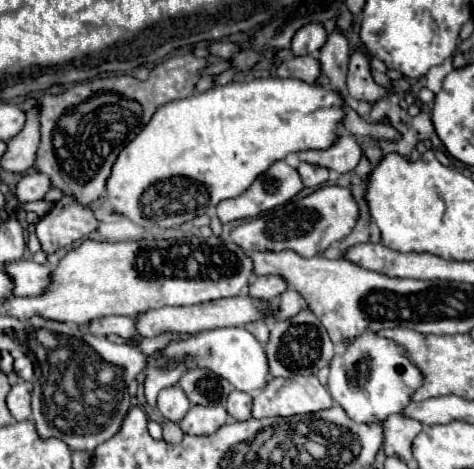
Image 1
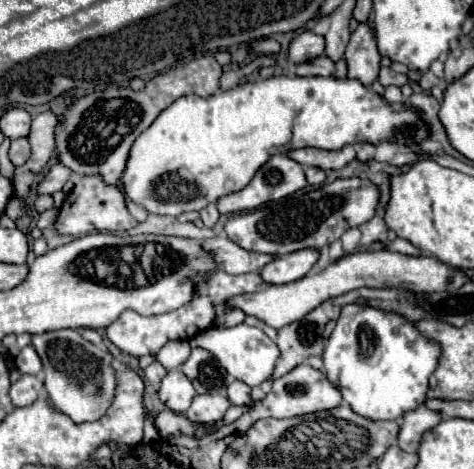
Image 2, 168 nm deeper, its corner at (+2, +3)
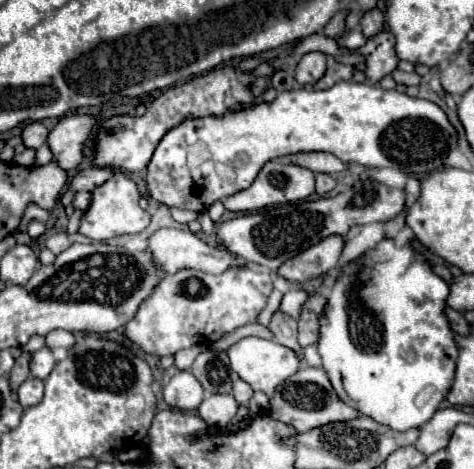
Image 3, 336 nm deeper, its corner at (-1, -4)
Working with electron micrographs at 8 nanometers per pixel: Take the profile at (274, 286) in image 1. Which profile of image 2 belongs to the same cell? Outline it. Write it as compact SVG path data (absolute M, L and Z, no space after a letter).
M301 249L289 255L281 255L265 265L259 275L267 285L285 285L291 281L301 279L319 259L319 251L315 249Z

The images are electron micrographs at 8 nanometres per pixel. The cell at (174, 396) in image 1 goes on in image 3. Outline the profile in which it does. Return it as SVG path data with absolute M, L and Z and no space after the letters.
M180 370L166 382L164 400L172 408L196 410L198 404L204 400L204 388L202 384L198 384L194 374L190 374L188 370Z

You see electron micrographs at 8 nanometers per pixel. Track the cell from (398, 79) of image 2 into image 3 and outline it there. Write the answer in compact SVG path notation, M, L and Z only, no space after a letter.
M394 70L392 76L398 84L406 84L406 86L418 86L422 80L416 72L402 72L402 70Z

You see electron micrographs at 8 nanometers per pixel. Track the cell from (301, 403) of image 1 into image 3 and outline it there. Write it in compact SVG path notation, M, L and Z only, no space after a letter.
M302 366L294 376L290 376L274 394L274 398L270 400L270 416L292 424L298 432L310 432L318 426L324 424L332 424L332 422L348 422L358 418L360 414L346 406L338 394L334 392L326 372L322 368L310 368L310 366Z

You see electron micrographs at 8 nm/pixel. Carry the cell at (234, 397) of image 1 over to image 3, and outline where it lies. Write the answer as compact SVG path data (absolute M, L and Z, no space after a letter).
M236 378L236 380L234 380L234 398L236 398L238 404L246 406L248 400L252 398L252 394L254 394L254 390L250 388L248 382L244 382L242 378Z

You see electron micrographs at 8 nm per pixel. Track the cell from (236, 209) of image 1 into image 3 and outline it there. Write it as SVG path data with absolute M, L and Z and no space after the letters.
M270 160L262 166L256 180L246 190L236 192L234 196L226 196L224 206L226 206L226 210L232 210L232 212L248 212L248 210L258 210L258 208L270 206L270 204L304 200L312 194L314 194L314 172L310 172L308 168L302 168L302 166L280 164L278 160Z

